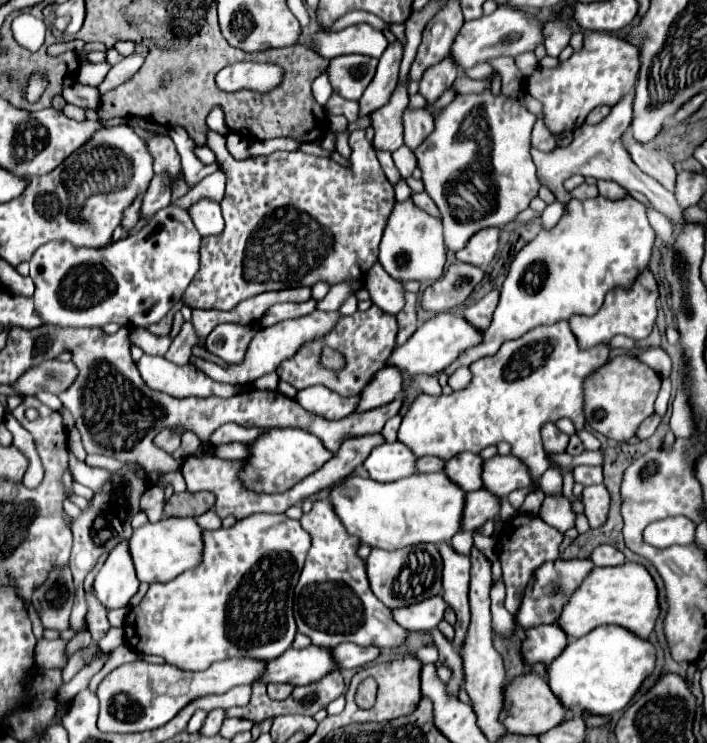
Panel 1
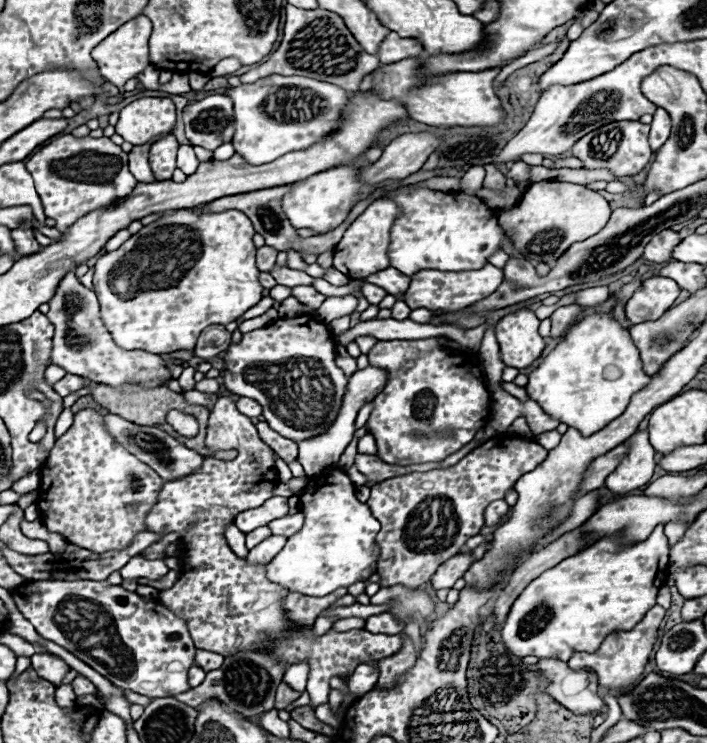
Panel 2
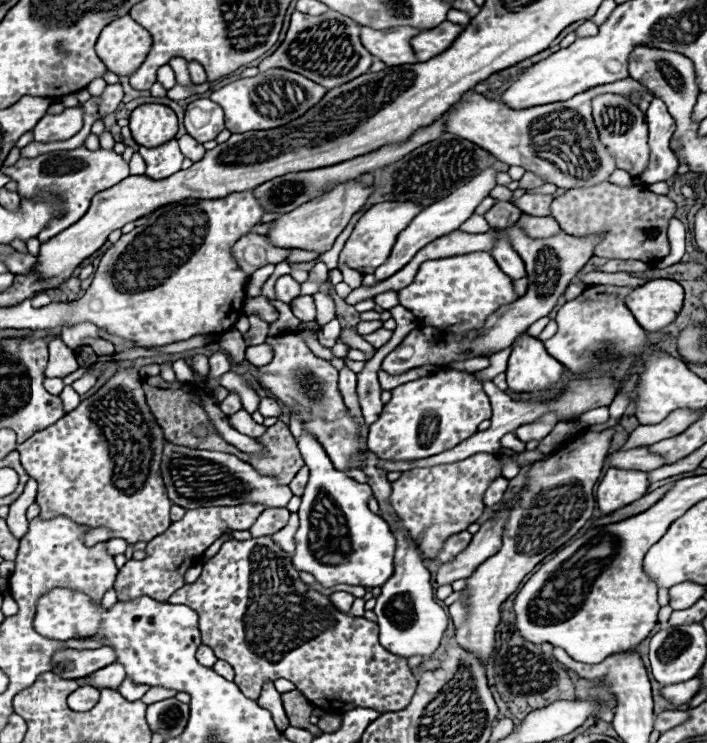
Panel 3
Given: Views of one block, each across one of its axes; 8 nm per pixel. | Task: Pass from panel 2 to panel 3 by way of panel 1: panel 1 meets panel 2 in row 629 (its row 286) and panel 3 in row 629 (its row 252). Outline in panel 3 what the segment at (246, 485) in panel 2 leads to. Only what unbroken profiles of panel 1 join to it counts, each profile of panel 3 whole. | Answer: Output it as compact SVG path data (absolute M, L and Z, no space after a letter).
M269 536L246 541L223 543L210 562L204 562L202 574L194 584L184 584L170 598L170 604L186 604L200 616L202 644L210 646L216 658L226 660L236 670L238 688L258 700L264 682L288 678L318 708L330 714L348 712L350 708L378 708L378 712L398 712L410 704L416 690L416 678L408 668L408 660L394 656L378 642L378 624L338 612L328 596L310 590L292 566L290 554L282 552Z

